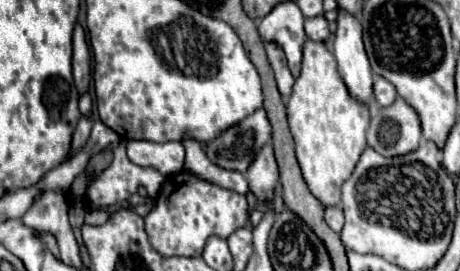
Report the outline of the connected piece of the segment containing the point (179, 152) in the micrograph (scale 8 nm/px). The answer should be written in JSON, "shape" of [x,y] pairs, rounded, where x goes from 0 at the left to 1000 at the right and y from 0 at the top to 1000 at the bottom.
{"shape":[[[304,513],[278,520],[278,579],[287,601],[304,616],[335,616],[361,653],[374,638],[391,638],[400,624],[404,557],[391,520],[335,528]]]}

